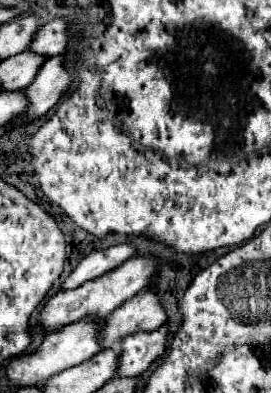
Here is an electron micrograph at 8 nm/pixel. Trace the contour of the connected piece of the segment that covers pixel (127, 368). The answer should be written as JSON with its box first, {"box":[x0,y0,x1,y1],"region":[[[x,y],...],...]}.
{"box":[114,325,166,377],"region":[[[162,325],[158,331],[140,331],[138,335],[128,335],[122,341],[122,353],[118,357],[118,369],[114,377],[140,377],[148,365],[164,353],[166,337],[166,325]]]}

